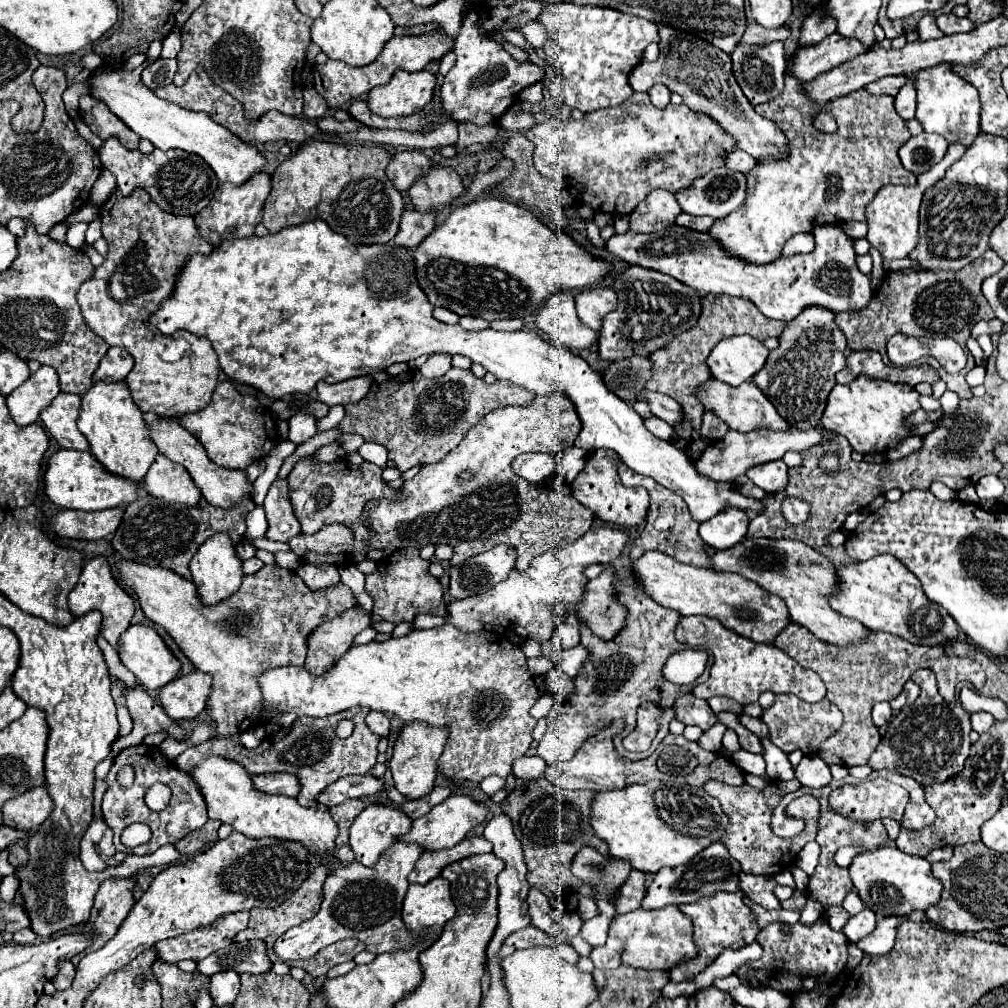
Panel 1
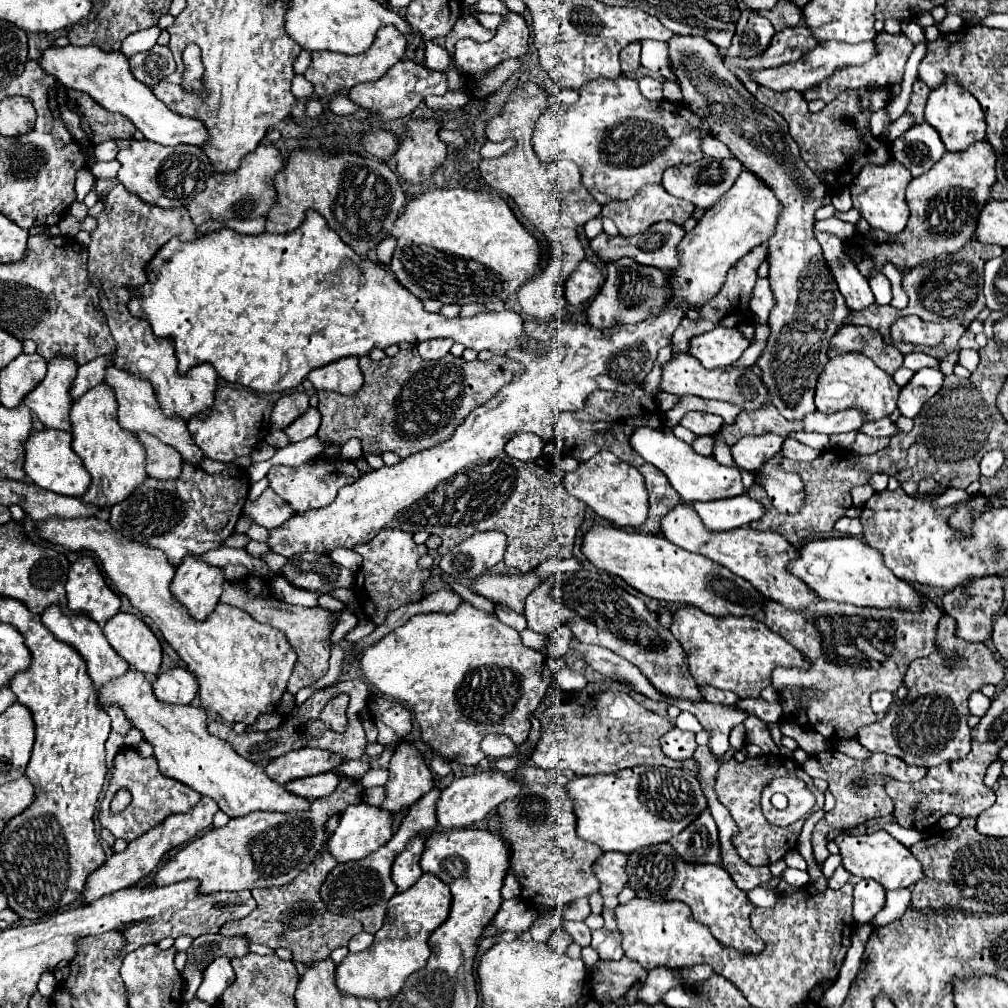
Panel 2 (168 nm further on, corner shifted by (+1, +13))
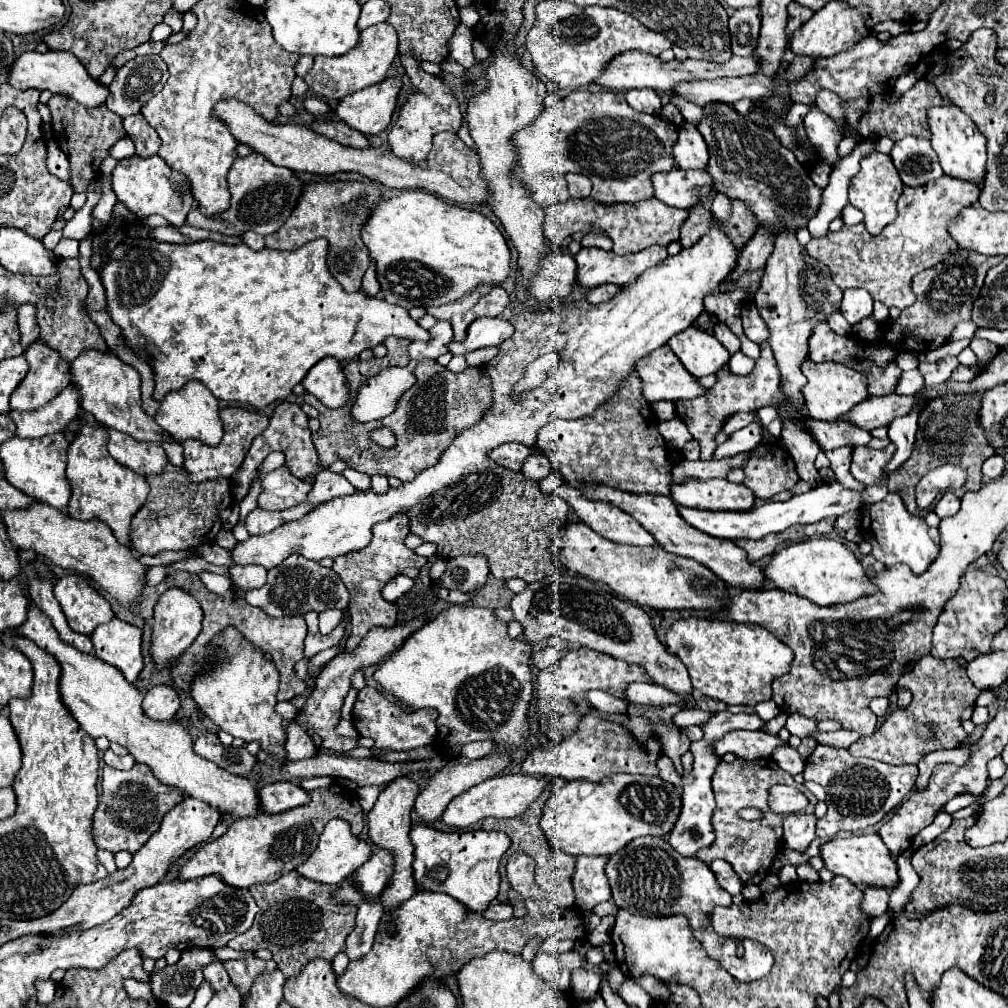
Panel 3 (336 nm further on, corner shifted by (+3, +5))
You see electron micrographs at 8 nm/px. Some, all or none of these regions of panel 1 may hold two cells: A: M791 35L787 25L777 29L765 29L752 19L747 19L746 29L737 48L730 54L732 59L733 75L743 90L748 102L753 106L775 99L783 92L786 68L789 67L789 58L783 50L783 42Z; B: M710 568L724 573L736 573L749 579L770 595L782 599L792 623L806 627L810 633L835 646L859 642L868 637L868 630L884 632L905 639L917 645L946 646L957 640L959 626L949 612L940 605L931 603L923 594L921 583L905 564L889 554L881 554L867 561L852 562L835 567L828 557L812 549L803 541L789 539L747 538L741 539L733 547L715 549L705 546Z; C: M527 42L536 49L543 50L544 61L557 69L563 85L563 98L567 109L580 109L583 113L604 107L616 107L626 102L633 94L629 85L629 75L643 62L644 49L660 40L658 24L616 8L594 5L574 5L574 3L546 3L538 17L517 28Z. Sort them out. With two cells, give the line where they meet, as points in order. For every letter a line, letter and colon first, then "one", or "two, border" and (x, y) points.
A: two, border (782, 42), (778, 40), (764, 42), (761, 45), (744, 44), (738, 46)
B: two, border (835, 567), (836, 584), (827, 596), (828, 604), (839, 613), (858, 620), (867, 630)
C: two, border (538, 19), (546, 30), (547, 35), (544, 45), (541, 47)

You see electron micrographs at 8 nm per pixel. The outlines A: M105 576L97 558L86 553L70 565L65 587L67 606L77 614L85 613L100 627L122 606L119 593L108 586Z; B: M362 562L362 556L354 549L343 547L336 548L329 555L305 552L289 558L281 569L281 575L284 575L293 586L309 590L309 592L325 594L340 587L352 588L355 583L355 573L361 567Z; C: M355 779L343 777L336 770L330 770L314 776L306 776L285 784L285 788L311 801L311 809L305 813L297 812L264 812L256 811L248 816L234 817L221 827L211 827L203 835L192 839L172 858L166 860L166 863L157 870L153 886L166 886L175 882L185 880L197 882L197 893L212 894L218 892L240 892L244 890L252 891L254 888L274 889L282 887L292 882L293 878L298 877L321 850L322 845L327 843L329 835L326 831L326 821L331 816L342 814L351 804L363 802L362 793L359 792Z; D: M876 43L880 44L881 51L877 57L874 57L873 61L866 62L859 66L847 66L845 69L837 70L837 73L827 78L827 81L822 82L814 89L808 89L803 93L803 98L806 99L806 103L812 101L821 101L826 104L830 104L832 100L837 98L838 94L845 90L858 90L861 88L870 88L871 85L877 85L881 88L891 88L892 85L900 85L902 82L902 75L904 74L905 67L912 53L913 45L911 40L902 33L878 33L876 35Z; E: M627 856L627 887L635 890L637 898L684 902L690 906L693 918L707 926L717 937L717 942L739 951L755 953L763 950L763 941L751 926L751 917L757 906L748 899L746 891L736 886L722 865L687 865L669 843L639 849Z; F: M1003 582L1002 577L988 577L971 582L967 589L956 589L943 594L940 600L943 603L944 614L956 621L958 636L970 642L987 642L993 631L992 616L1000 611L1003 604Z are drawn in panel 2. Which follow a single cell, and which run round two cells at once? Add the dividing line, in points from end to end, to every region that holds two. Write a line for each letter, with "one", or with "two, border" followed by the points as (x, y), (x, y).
A: one
B: two, border (329, 554), (336, 562), (348, 567), (354, 573)
C: two, border (343, 777), (328, 795), (311, 801)
D: one
E: one
F: one

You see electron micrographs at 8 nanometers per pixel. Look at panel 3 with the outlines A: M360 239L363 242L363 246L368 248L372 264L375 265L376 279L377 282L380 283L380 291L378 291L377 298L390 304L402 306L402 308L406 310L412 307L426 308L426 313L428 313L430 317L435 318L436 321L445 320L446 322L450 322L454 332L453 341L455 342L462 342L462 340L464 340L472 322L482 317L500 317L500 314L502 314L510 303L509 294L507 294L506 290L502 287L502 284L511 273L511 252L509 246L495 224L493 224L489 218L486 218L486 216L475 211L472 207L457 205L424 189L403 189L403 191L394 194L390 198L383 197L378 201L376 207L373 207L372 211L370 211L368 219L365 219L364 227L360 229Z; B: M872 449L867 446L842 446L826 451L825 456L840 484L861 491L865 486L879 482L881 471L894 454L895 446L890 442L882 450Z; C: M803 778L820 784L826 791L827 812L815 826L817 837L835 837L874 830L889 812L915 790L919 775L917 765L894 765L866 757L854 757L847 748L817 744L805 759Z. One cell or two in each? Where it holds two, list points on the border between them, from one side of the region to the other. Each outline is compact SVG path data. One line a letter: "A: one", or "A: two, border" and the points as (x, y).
A: two, border (501, 285), (480, 283), (453, 301), (425, 307)
B: two, border (853, 447), (848, 470), (864, 487)
C: one

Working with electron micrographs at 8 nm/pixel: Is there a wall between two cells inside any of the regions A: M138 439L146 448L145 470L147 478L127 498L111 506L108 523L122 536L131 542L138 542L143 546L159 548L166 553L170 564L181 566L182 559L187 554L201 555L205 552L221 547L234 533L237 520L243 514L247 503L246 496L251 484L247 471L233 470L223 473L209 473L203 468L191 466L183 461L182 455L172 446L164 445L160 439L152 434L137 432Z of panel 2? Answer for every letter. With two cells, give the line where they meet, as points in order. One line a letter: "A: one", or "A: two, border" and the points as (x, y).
A: two, border (183, 461), (181, 473), (175, 479), (162, 480), (147, 477)

